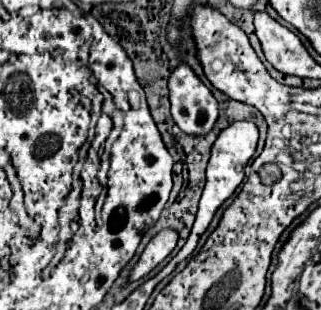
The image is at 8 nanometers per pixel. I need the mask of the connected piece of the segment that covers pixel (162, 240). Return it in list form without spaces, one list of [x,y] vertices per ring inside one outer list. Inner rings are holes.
[[[161,230],[147,244],[147,248],[143,250],[143,254],[141,254],[139,262],[135,264],[129,280],[139,280],[145,274],[149,274],[161,260],[165,260],[171,254],[171,250],[175,248],[175,244],[177,244],[177,232],[175,230]]]

